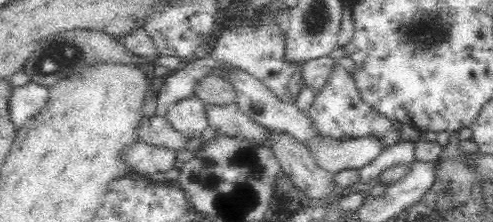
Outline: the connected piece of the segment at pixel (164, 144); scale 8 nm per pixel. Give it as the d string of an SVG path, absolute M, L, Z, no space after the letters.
M159 116L143 119L138 128L138 142L174 152L186 150L188 145L188 139L172 130L166 119Z

